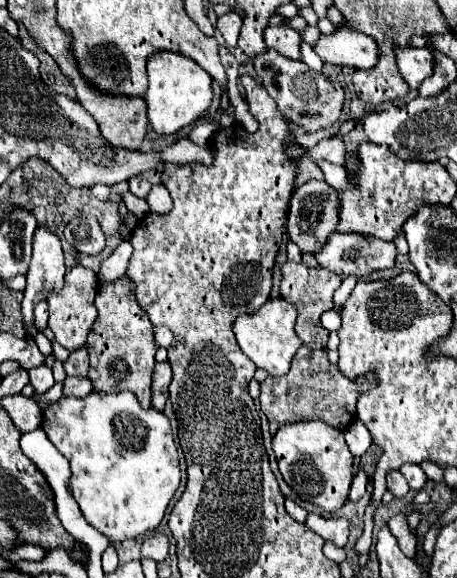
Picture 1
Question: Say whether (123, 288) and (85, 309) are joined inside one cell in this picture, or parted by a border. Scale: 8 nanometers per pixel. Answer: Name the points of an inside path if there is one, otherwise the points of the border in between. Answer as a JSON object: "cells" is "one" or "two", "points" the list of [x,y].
{"cells":"two","points":[[85,345],[89,335],[89,330],[92,329],[93,322],[95,322],[95,320],[97,319],[98,312],[94,301],[100,283]]}

